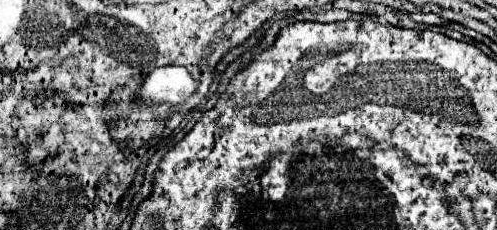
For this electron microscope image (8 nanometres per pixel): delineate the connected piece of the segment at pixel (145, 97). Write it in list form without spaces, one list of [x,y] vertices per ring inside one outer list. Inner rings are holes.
[[[158,67],[150,71],[136,95],[138,103],[170,103],[172,107],[184,103],[198,87],[198,81],[184,67]]]

